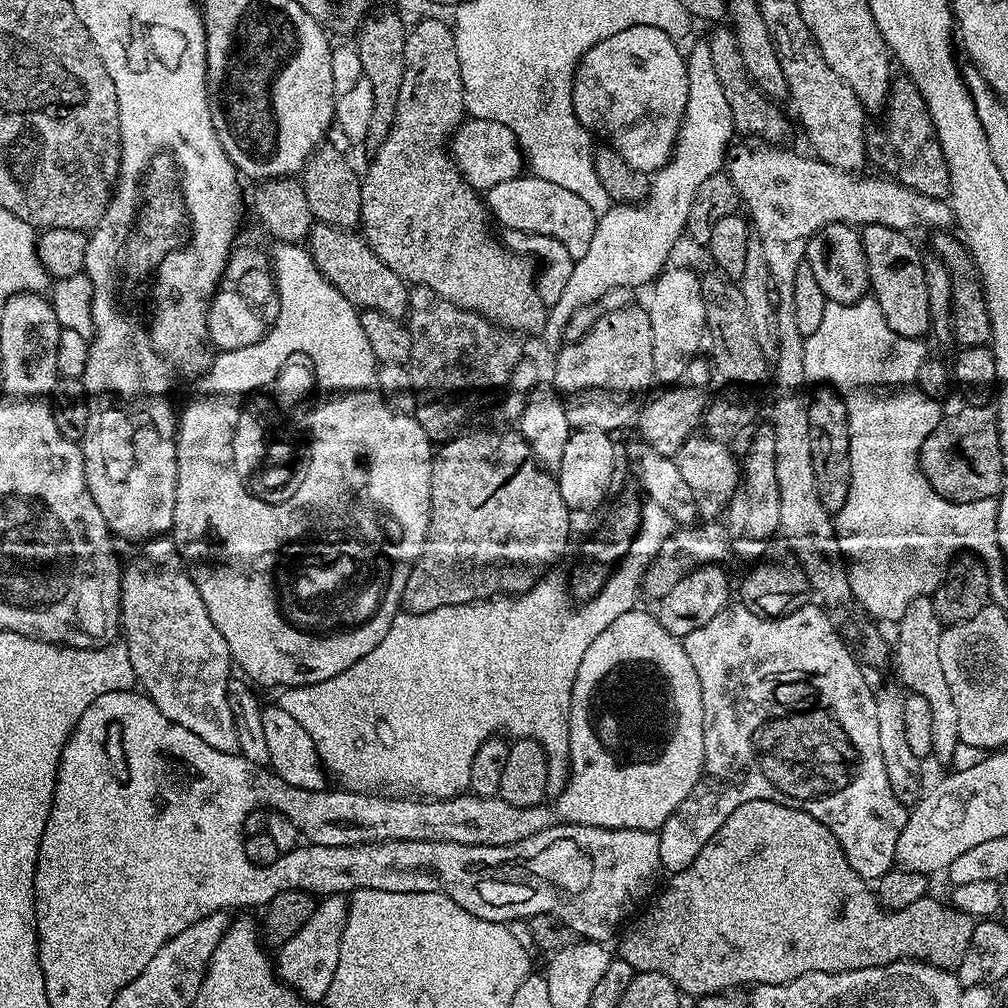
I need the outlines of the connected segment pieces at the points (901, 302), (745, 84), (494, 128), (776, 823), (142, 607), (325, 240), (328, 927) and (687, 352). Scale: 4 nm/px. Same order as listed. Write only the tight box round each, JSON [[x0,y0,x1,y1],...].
[[860,224,932,340],[706,26,788,145],[450,119,526,190],[618,800,977,998],[120,538,238,752],[306,222,409,318],[274,895,348,1002],[646,268,708,386]]

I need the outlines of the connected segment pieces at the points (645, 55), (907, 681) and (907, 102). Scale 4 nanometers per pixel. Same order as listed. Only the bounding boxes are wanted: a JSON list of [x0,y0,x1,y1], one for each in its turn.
[[572,26,688,174],[894,596,961,764],[882,74,950,197]]

